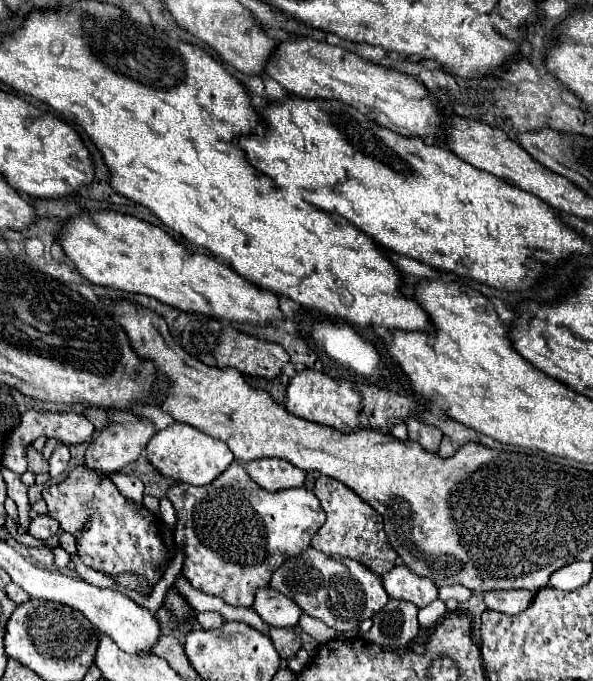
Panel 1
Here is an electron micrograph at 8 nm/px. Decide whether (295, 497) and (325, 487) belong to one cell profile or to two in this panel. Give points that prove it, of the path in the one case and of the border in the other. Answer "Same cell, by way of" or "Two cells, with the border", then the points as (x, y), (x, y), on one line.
Two cells, with the border (311, 547), (312, 538), (326, 523), (326, 513), (318, 497), (313, 492)

